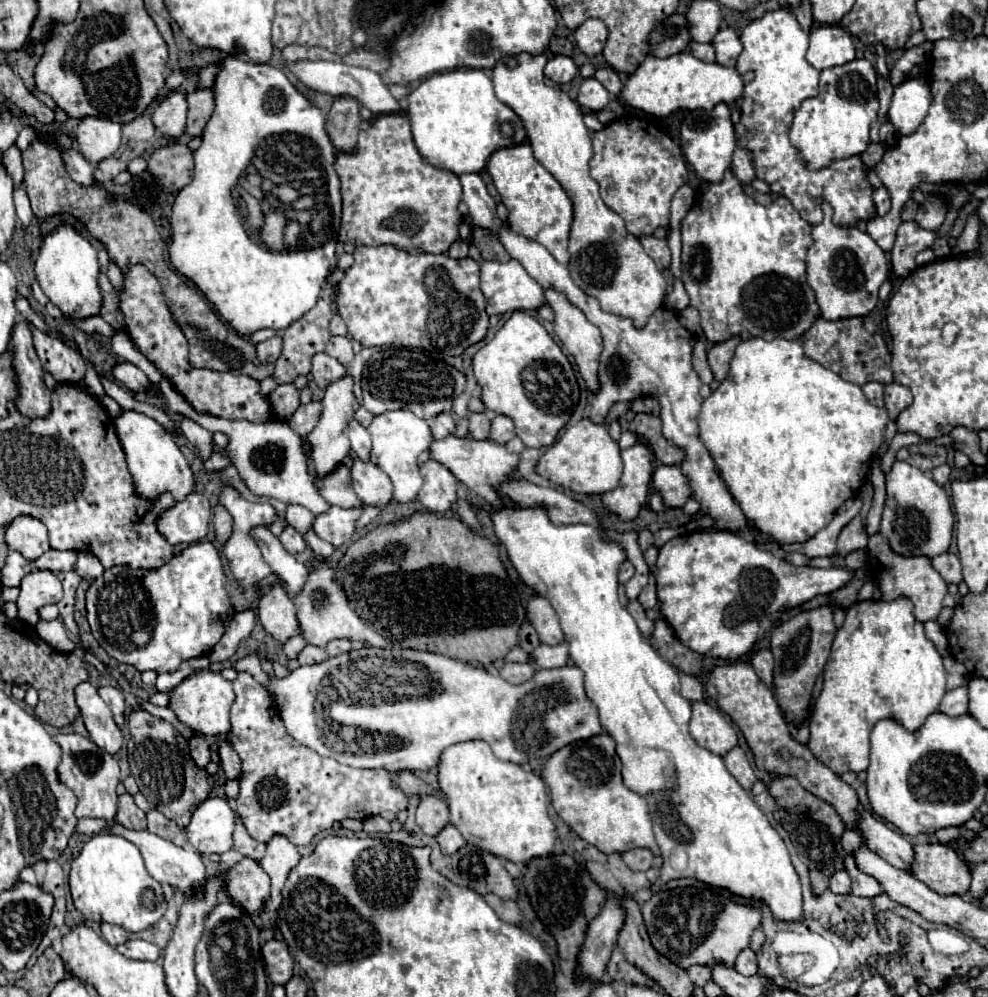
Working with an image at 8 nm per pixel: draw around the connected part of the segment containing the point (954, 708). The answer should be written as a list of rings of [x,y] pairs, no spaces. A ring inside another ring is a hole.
[[[958,687],[946,693],[938,711],[948,713],[948,717],[960,717],[960,713],[966,713],[966,709],[968,709],[968,689]]]

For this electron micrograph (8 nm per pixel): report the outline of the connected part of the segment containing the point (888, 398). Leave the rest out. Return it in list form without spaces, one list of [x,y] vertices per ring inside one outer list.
[[[890,383],[886,385],[886,393],[884,393],[884,407],[888,411],[890,421],[896,421],[898,415],[908,409],[908,405],[912,405],[912,393],[908,387],[898,385],[898,383]]]

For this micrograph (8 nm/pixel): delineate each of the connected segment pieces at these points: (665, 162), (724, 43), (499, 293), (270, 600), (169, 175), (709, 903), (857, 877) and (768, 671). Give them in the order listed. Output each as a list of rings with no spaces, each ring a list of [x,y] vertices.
[[[622,117],[612,121],[602,131],[594,133],[592,145],[594,145],[594,157],[590,161],[590,173],[600,185],[602,201],[626,221],[626,229],[636,237],[644,237],[652,235],[658,227],[668,227],[672,197],[688,181],[688,169],[680,145],[666,133],[662,133],[660,129],[638,117]]]
[[[720,29],[712,41],[714,49],[716,49],[716,63],[724,65],[724,67],[736,67],[738,55],[742,53],[742,45],[740,45],[740,37],[732,31],[732,29]]]
[[[510,259],[508,263],[482,261],[480,289],[486,297],[486,313],[488,315],[502,315],[506,311],[534,311],[544,303],[542,287],[526,273],[526,269],[516,259]]]
[[[266,587],[256,601],[256,615],[262,627],[280,643],[300,633],[296,607],[282,587]]]
[[[168,143],[164,147],[158,147],[150,153],[148,171],[164,191],[176,193],[188,185],[188,181],[192,181],[192,153],[194,151],[182,143]]]
[[[710,887],[658,891],[642,905],[642,915],[656,951],[682,969],[690,965],[712,967],[716,963],[732,967],[736,955],[748,947],[750,935],[754,929],[760,927],[762,917],[760,911],[754,907],[734,901],[722,901]]]
[[[850,855],[844,859],[844,865],[846,865],[846,871],[850,873],[850,879],[852,879],[852,895],[872,899],[872,897],[878,897],[878,895],[882,893],[880,883],[878,883],[874,877],[860,873],[860,871],[856,869],[854,859],[852,859]]]
[[[760,649],[760,651],[756,651],[750,663],[752,663],[752,667],[756,669],[756,675],[758,675],[768,687],[772,687],[772,667],[774,667],[774,659],[772,659],[770,649]]]

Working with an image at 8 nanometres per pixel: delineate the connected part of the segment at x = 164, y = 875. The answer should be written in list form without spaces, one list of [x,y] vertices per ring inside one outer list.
[[[120,823],[108,825],[108,827],[104,829],[104,833],[120,835],[120,837],[128,839],[130,843],[134,843],[134,845],[140,849],[142,857],[144,857],[144,863],[146,863],[148,873],[150,873],[156,881],[160,881],[160,883],[174,885],[176,889],[180,889],[180,891],[186,893],[186,891],[190,891],[192,887],[200,887],[202,881],[206,879],[206,875],[204,875],[204,865],[202,865],[202,861],[200,861],[200,853],[196,853],[196,851],[192,851],[192,849],[176,847],[174,843],[170,843],[170,841],[166,841],[166,839],[162,839],[162,837],[158,837],[158,835],[154,835],[154,833],[150,833],[150,831],[146,831],[146,829],[144,829],[144,831],[126,829],[126,827],[120,825]]]

